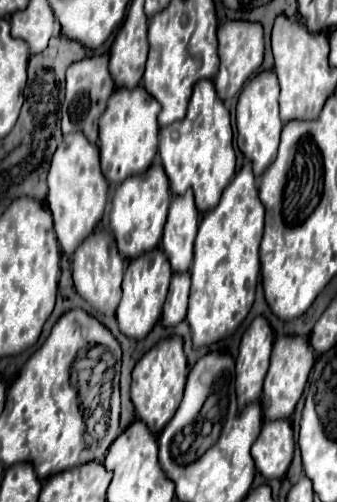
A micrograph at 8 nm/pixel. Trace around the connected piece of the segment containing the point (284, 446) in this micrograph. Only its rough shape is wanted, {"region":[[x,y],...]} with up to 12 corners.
{"region":[[287,419],[263,421],[251,447],[257,471],[281,479],[293,459]]}

